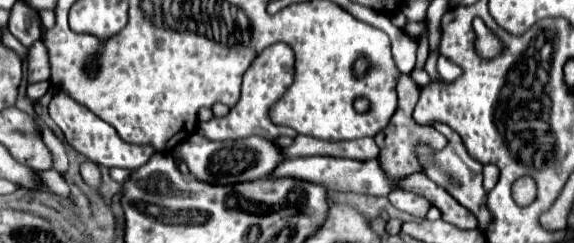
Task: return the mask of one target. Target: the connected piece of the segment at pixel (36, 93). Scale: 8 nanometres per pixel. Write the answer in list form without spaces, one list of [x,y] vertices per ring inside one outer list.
[[[41,81],[41,83],[33,83],[27,87],[27,96],[34,102],[43,97],[49,91],[51,83],[49,81]]]

